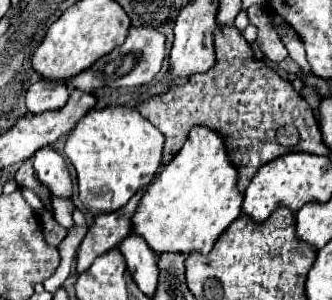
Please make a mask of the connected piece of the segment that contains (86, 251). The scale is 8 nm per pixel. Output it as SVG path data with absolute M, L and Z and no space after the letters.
M142 189L140 193L136 193L136 197L132 197L132 201L128 201L128 205L124 205L124 209L118 209L116 213L98 215L98 217L94 219L92 227L88 229L84 241L82 241L80 247L78 247L78 253L76 253L76 273L86 271L86 269L94 263L96 257L100 257L102 253L106 253L106 251L110 251L110 249L116 249L116 247L122 243L122 239L126 239L126 237L130 235L130 229L132 229L132 215L136 213L136 207L138 207L138 203L140 203L140 199L142 199L142 193L144 193L144 189Z

